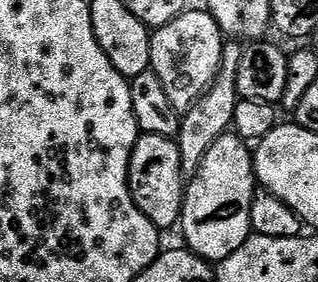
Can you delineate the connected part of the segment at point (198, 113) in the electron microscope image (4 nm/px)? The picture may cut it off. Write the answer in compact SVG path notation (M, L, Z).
M231 41L223 48L223 64L217 77L211 82L211 87L204 93L202 99L194 104L181 119L177 142L181 153L182 171L184 176L194 175L199 168L205 153L213 149L213 141L228 134L233 127L233 113L237 113L239 90L237 89L237 69L241 65L244 48L238 42Z

